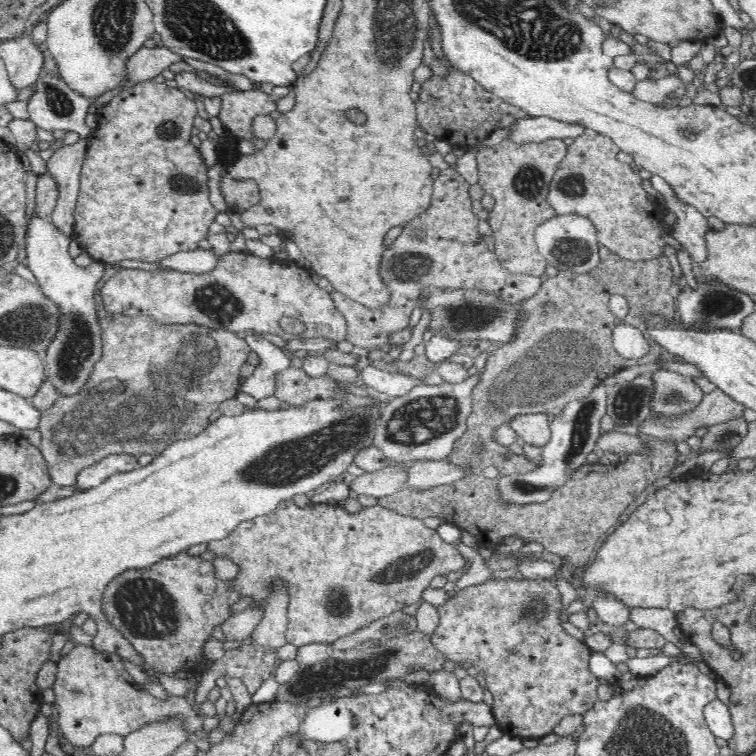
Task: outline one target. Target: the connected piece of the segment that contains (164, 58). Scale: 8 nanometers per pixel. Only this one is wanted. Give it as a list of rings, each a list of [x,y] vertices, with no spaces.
[[[142,45],[131,56],[131,59],[127,60],[127,74],[123,81],[125,89],[158,76],[171,64],[182,62],[185,59],[182,55],[178,55],[166,47],[147,48]]]

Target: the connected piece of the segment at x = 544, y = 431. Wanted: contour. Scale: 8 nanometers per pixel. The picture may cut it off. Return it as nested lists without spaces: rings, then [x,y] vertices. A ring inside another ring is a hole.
[[[527,413],[518,415],[508,421],[510,427],[516,431],[522,444],[543,446],[550,440],[550,423],[546,413]]]

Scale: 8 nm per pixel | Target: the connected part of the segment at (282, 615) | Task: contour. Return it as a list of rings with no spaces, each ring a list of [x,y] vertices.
[[[278,586],[278,590],[268,596],[266,610],[250,634],[254,645],[276,648],[287,642],[285,632],[289,619],[286,616],[286,604],[288,604],[288,594],[282,586]]]

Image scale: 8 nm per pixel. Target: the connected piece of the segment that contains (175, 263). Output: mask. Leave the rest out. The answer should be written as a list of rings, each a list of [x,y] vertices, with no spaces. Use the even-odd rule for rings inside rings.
[[[205,249],[175,252],[168,258],[162,258],[160,267],[170,268],[177,272],[192,272],[192,274],[208,274],[216,268],[220,256]]]

